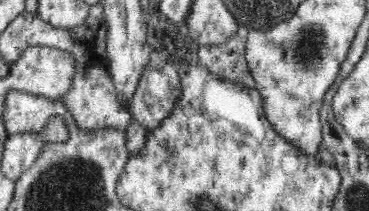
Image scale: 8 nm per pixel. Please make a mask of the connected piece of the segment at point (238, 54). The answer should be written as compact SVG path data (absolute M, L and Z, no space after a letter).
M238 28L238 32L219 45L202 45L198 56L200 62L216 76L245 84L250 89L256 88L256 79L252 76L245 57L248 30Z

